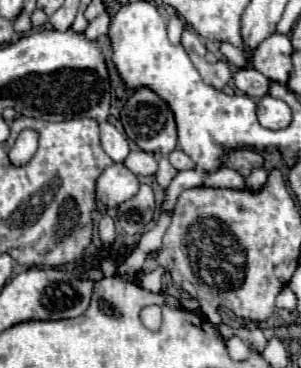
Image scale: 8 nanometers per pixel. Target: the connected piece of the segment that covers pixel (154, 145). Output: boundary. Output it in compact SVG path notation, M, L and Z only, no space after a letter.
M137 88L135 94L125 102L121 110L121 122L125 128L125 134L145 152L153 154L169 154L177 146L177 126L175 116L165 100L161 100L151 88Z

